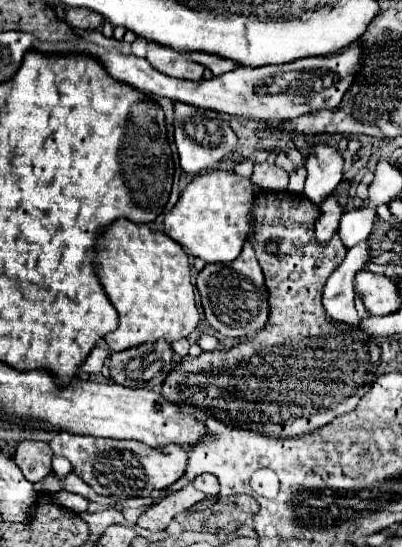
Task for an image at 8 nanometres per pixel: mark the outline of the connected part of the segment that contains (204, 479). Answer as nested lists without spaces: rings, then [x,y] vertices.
[[[200,474],[200,476],[196,476],[196,480],[192,484],[198,490],[206,492],[208,496],[216,496],[218,494],[218,480],[212,474]]]

